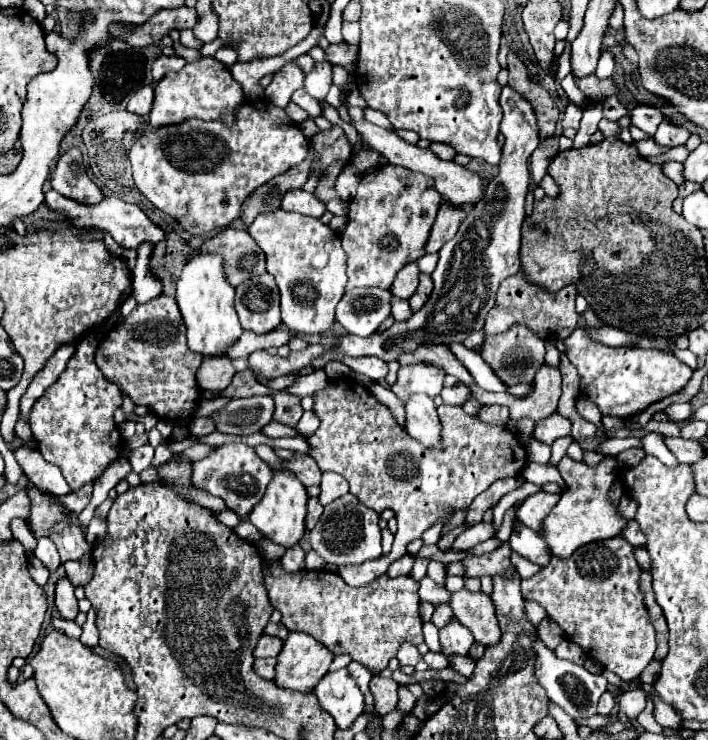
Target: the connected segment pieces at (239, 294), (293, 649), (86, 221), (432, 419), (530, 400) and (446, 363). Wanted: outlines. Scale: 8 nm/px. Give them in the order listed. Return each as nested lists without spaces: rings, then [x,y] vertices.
[[[271,274],[255,276],[235,288],[235,310],[243,330],[265,334],[281,324],[279,290]]]
[[[289,632],[281,654],[277,656],[275,682],[281,688],[309,692],[327,674],[333,654],[313,636]]]
[[[49,190],[45,194],[45,202],[49,204],[49,208],[63,212],[71,220],[73,226],[79,226],[79,228],[89,228],[89,226],[103,228],[103,230],[107,230],[115,238],[117,244],[121,244],[125,248],[137,248],[141,242],[157,244],[159,240],[165,238],[165,232],[159,226],[155,226],[137,204],[123,202],[117,196],[105,196],[103,202],[99,202],[99,206],[81,206],[79,202],[73,202],[71,198],[65,198],[65,196],[57,194],[55,190]]]
[[[413,394],[405,404],[407,412],[407,434],[421,442],[427,448],[433,448],[441,442],[441,422],[433,400],[425,394]]]
[[[543,364],[535,374],[535,390],[529,396],[513,396],[513,394],[493,394],[479,386],[471,388],[477,394],[481,404],[501,404],[509,408],[509,420],[505,428],[512,434],[516,433],[517,422],[521,418],[541,420],[555,412],[557,400],[561,396],[561,374],[557,366]]]
[[[445,344],[419,346],[411,354],[401,354],[399,364],[433,364],[433,366],[441,366],[441,370],[445,370],[445,374],[455,376],[461,384],[465,384],[465,386],[475,384],[473,376],[463,366],[463,362],[459,362],[457,356],[451,352],[451,348],[445,346]]]

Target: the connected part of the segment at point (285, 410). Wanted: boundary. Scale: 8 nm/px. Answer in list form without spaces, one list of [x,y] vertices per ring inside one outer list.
[[[263,390],[263,394],[273,394],[275,398],[275,414],[273,418],[281,424],[287,426],[297,426],[297,422],[303,416],[303,408],[301,408],[301,398],[293,396],[289,392],[275,392],[275,390]]]

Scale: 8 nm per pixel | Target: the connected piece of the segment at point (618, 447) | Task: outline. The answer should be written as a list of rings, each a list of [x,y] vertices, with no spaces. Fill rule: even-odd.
[[[607,438],[605,442],[599,442],[599,452],[601,454],[611,454],[617,456],[619,452],[627,450],[627,448],[639,448],[641,442],[639,438]]]

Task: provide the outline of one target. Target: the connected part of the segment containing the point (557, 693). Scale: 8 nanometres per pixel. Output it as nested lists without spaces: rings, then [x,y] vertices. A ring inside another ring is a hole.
[[[535,636],[535,640],[533,640],[533,650],[535,650],[535,678],[545,688],[549,700],[555,702],[557,706],[561,706],[573,718],[595,716],[597,714],[597,702],[599,702],[601,694],[607,690],[605,676],[591,674],[583,666],[577,666],[569,660],[557,658],[557,654],[553,650],[549,650],[541,642],[539,636]]]

